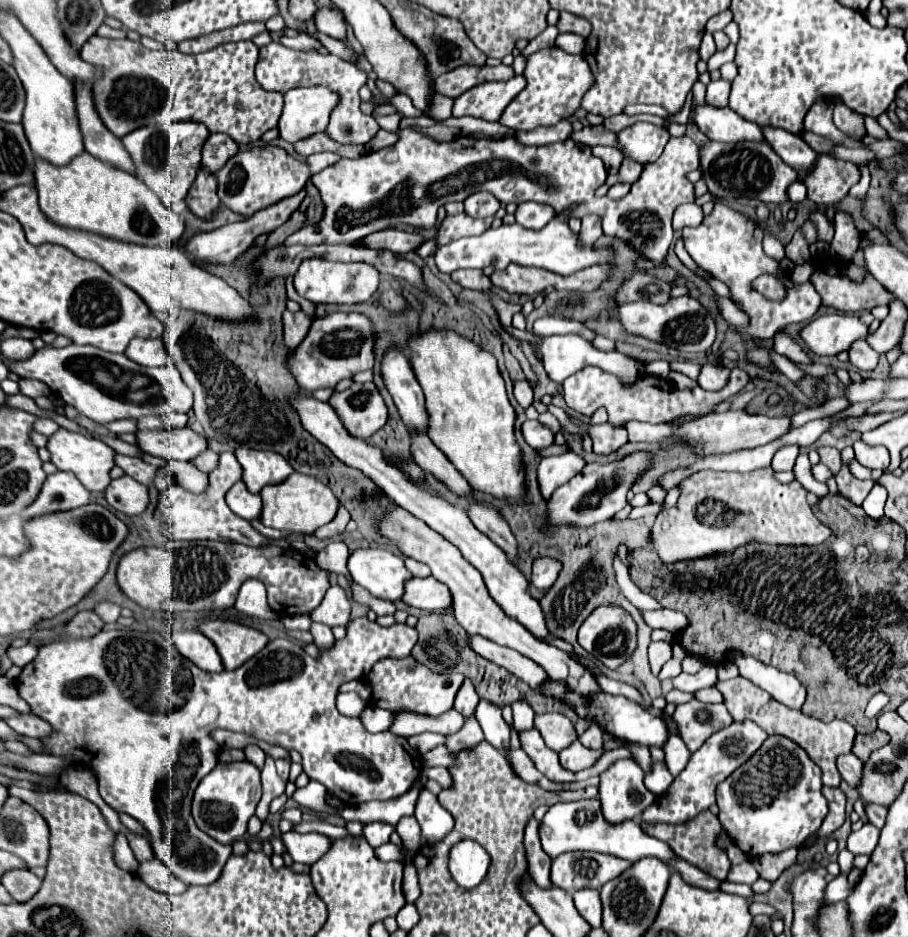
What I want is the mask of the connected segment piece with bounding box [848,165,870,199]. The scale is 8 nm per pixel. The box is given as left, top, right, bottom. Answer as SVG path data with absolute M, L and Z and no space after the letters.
M858 165L860 167L860 173L862 173L862 177L860 177L860 181L850 189L850 197L854 197L854 199L862 199L862 197L866 197L866 191L868 191L868 187L870 187L870 171L868 171L868 165Z

